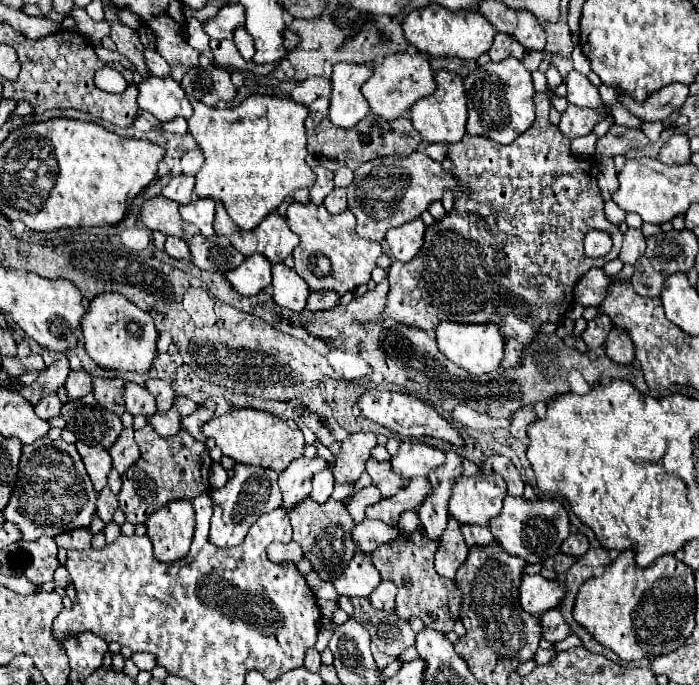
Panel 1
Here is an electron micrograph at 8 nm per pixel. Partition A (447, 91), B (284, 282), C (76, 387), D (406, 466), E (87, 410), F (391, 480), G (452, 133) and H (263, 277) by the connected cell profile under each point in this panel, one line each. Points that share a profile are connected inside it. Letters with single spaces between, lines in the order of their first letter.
A G
B
C
D
E
F
H

